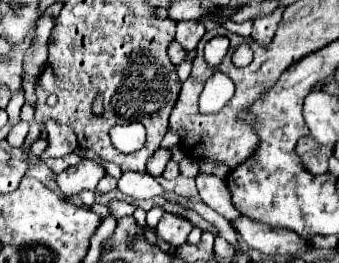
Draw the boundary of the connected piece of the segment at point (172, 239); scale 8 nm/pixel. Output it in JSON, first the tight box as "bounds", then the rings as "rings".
{"bounds":[156,212,192,246],"rings":[[[166,212],[162,216],[162,220],[158,222],[156,226],[156,232],[162,240],[166,240],[168,244],[172,246],[180,246],[186,242],[188,234],[192,230],[192,222],[180,214],[172,214],[172,212]]]}

